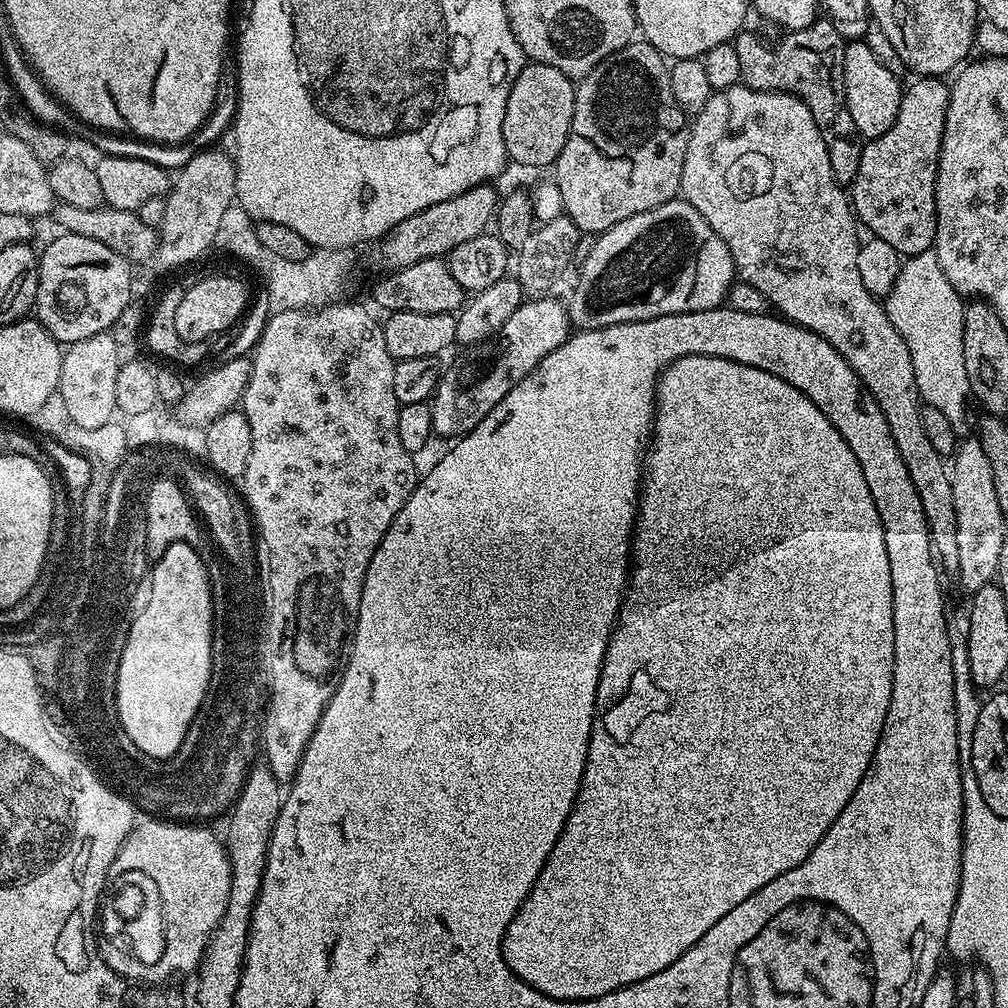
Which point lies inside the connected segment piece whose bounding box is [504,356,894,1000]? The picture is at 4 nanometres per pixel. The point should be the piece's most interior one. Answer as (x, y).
(745, 687)

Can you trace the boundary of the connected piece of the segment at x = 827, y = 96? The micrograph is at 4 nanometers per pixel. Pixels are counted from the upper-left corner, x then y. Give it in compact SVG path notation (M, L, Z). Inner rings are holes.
M817 18L810 26L797 32L785 31L777 44L767 44L762 37L748 31L741 31L734 40L738 63L742 66L740 79L744 87L759 92L788 92L806 102L826 142L834 178L841 186L851 185L858 174L858 162L862 162L865 141L858 126L854 126L854 118L850 118L850 110L846 106L844 37L834 30L826 18Z

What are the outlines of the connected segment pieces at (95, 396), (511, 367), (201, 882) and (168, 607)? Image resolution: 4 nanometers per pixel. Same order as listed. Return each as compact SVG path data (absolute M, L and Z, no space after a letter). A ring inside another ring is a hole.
M111 331L99 332L90 338L82 338L67 345L62 362L58 400L64 403L64 416L73 425L94 430L114 420L118 412L115 390L118 387L121 363L122 349L116 344Z
M544 294L539 298L525 299L524 303L506 318L506 322L498 333L499 339L504 339L500 344L500 356L496 356L484 369L479 372L476 364L468 360L464 365L456 364L453 368L443 369L440 381L430 401L432 406L432 431L437 437L452 436L459 438L465 436L470 430L570 335L570 321L565 301L551 300L551 295Z
M148 824L140 828L129 840L127 848L115 859L116 868L144 868L144 872L152 872L160 886L168 886L162 890L178 890L184 892L184 904L188 904L188 930L192 934L190 944L167 944L161 957L153 965L145 967L142 974L152 986L165 983L167 976L176 976L179 972L195 973L200 966L200 959L208 940L220 920L229 898L232 867L228 862L228 851L225 845L216 844L216 840L206 832L188 828L172 828L161 824Z
M172 543L152 566L152 593L149 594L148 601L145 604L143 602L142 607L135 613L130 628L130 639L127 640L126 650L123 651L120 665L118 666L118 674L116 675L116 709L126 734L130 734L130 742L134 742L134 746L138 746L138 750L142 750L142 754L146 754L155 760L169 760L182 746L182 742L186 738L188 723L201 711L202 706L200 706L200 703L203 702L204 704L206 697L209 695L206 690L206 684L208 683L207 678L210 677L208 673L208 640L213 628L212 590L208 580L208 572L204 567L202 558L190 545Z

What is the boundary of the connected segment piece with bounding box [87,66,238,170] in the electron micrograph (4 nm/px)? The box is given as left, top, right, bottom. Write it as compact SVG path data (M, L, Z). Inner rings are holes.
M226 66L220 72L220 85L216 91L216 105L212 108L212 113L205 120L195 134L189 136L183 142L157 142L155 140L141 140L131 134L121 134L119 132L106 132L99 128L89 127L88 140L97 148L100 156L113 156L114 158L142 158L142 162L154 162L154 166L167 168L169 170L179 170L183 168L190 158L194 158L200 152L211 149L212 144L224 131L229 131L233 123L236 106L238 103L238 72L235 67Z

